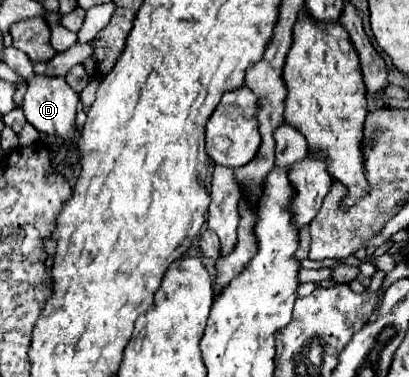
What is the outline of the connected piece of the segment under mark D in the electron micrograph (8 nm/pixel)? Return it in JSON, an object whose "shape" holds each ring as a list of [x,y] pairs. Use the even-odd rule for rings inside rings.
{"shape":[[[34,76],[28,82],[28,90],[24,94],[22,110],[26,120],[38,130],[46,134],[56,134],[64,138],[66,144],[70,144],[72,134],[74,134],[74,120],[76,120],[76,104],[78,104],[78,94],[68,86],[64,76]]]}

